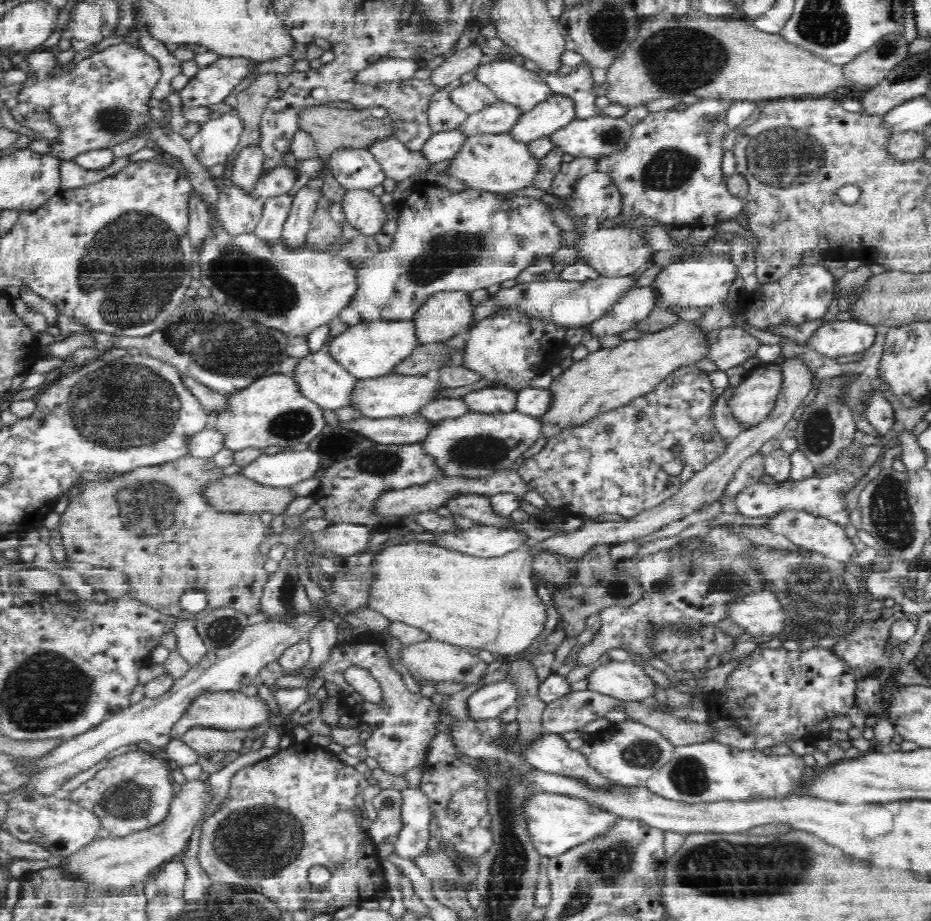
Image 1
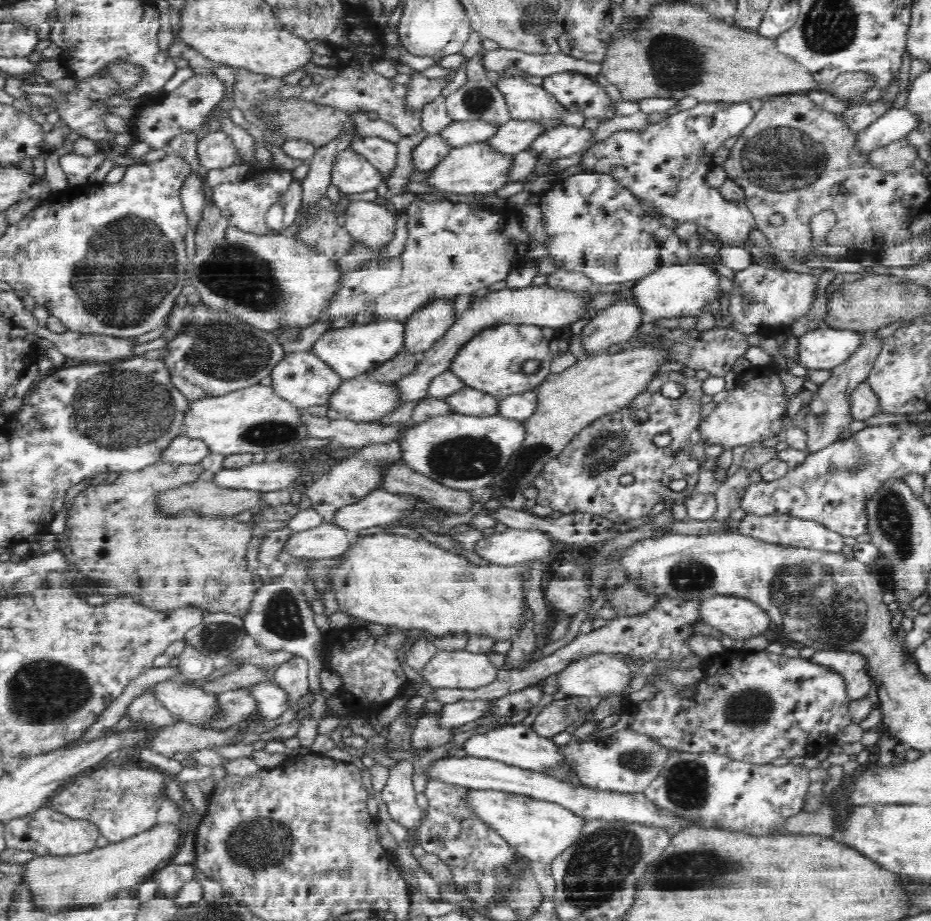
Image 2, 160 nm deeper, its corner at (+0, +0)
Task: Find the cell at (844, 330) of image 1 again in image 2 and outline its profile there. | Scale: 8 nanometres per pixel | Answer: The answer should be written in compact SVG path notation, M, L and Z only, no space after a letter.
M820 326L800 336L800 366L816 371L843 364L866 340L867 332Z

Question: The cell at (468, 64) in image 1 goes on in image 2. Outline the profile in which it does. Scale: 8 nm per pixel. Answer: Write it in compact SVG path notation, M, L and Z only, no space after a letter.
M448 68L444 76L428 78L424 74L414 72L408 87L407 107L423 108L426 103L433 102L442 95L442 89L447 86L447 80L455 76L456 70Z

